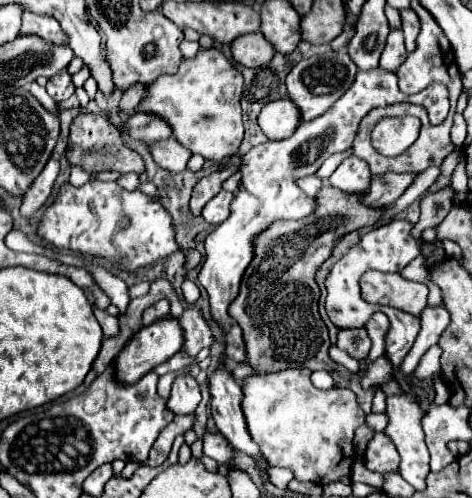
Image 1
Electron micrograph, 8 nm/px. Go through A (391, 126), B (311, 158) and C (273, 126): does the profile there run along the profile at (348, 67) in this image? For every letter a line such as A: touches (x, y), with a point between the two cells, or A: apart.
A: apart
B: touches (334, 103)
C: touches (296, 106)

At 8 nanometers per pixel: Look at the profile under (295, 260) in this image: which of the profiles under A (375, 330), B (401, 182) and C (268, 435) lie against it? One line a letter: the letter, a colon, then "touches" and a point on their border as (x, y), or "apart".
A: apart
B: touches (368, 206)
C: touches (283, 370)

